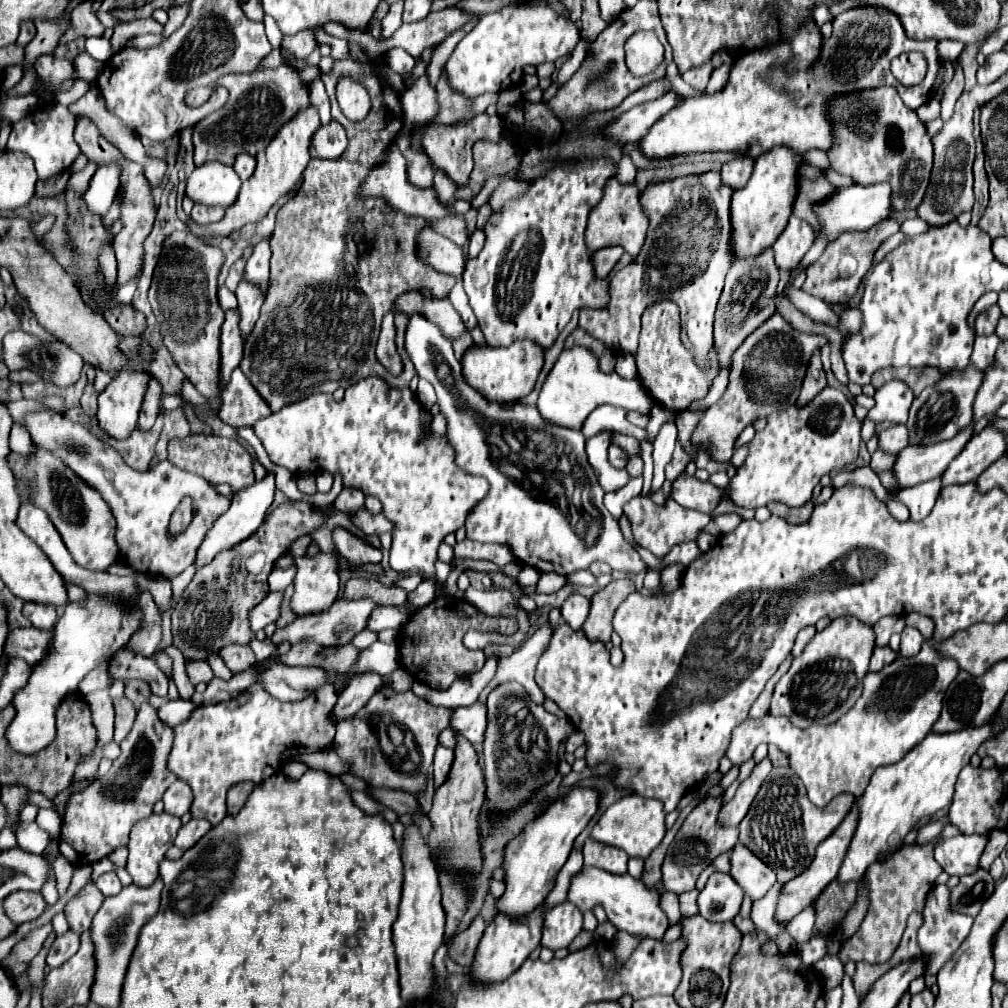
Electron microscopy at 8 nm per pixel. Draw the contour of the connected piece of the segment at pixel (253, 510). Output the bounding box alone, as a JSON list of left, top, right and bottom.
[195,472,275,570]

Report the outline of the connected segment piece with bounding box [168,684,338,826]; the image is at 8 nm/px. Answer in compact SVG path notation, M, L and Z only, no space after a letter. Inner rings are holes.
M253 684L253 686L249 686L247 690L243 690L243 692L241 692L237 698L233 698L233 700L217 702L217 704L211 704L211 706L199 706L199 708L191 714L187 722L173 728L174 741L168 757L169 770L173 772L173 774L176 774L177 778L189 782L189 786L191 786L191 790L193 790L193 796L195 796L195 798L193 798L193 806L191 806L193 818L205 818L205 820L209 820L213 826L215 826L217 822L221 822L221 818L227 814L227 800L225 800L225 798L227 798L227 790L229 790L233 784L243 782L243 780L251 780L251 782L259 784L261 780L269 778L273 772L277 772L277 770L281 768L281 762L283 762L283 758L289 754L289 750L307 754L307 752L319 752L319 750L331 748L331 744L333 744L333 734L336 733L336 722L331 722L331 720L329 720L329 714L331 714L331 708L335 706L337 698L338 695L335 690L333 690L331 686L325 686L325 688L317 690L315 696L311 696L311 698L307 698L307 700L303 700L303 702L281 702L281 700L275 700L273 696L269 696L259 684Z

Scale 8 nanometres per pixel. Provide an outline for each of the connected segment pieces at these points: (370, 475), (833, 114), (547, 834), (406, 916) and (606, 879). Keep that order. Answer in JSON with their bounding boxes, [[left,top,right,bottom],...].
[[253,376,489,606],[827,86,933,210],[495,788,597,916],[393,826,445,1002],[567,866,669,940]]

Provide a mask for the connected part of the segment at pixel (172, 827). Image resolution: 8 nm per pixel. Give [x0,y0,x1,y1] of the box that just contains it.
[127,814,181,886]

